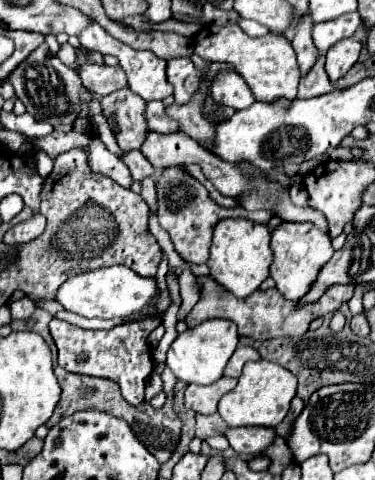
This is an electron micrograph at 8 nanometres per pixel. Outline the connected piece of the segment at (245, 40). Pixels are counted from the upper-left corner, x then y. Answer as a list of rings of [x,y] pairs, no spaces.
[[[204,26],[194,38],[194,54],[206,62],[226,62],[236,68],[236,72],[250,86],[258,102],[274,102],[278,98],[294,100],[300,82],[300,68],[290,42],[280,34],[266,34],[262,38],[252,38],[240,30],[240,26]]]

